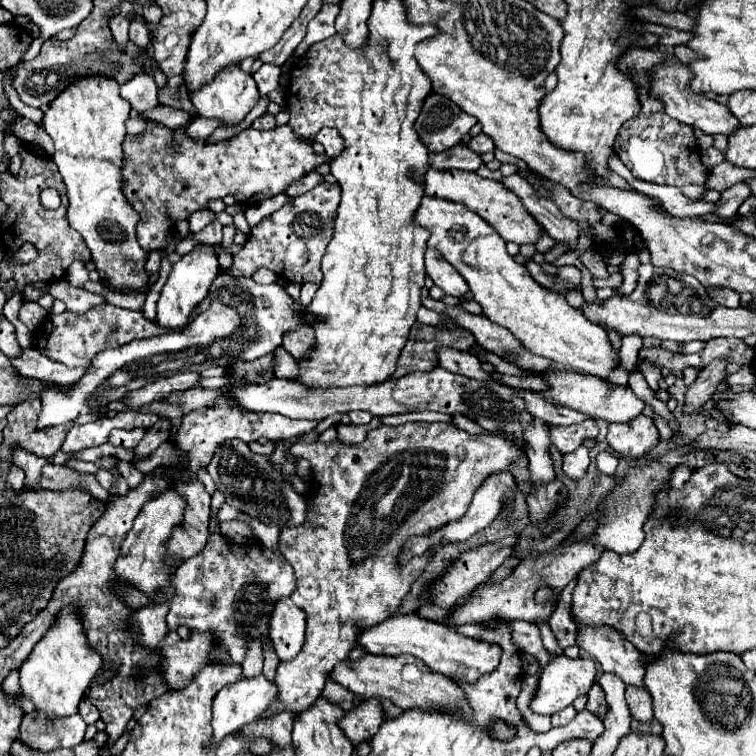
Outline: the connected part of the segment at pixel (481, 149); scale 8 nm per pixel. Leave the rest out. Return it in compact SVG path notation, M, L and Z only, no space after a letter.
M484 133L472 137L472 139L466 143L466 147L472 149L474 153L488 153L488 151L494 151L492 139L488 139L488 135L484 135Z

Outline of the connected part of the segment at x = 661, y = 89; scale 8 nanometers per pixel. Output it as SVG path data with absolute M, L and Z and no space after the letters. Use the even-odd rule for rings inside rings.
M668 57L664 65L658 65L656 71L654 71L654 77L652 77L652 95L656 95L656 99L660 99L666 107L666 113L684 123L684 125L690 125L690 127L696 127L708 135L730 135L734 133L740 123L736 117L728 117L728 107L726 105L720 105L716 103L714 99L708 99L704 97L702 93L694 93L690 91L690 79L692 79L692 71L688 67L684 67L682 63L676 63L676 57Z

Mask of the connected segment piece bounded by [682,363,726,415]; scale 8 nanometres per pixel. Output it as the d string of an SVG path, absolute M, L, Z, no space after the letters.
M712 363L712 367L700 371L696 381L686 391L682 411L686 415L692 415L696 409L700 409L710 399L722 377L726 377L726 363Z

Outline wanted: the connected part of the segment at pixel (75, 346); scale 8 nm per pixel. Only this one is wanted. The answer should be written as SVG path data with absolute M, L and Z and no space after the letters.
M110 303L96 305L86 313L64 311L62 315L48 315L34 331L34 347L52 361L60 361L68 367L88 367L90 359L106 349L122 347L134 339L148 339L164 333L158 323L148 321L140 311L128 311Z

